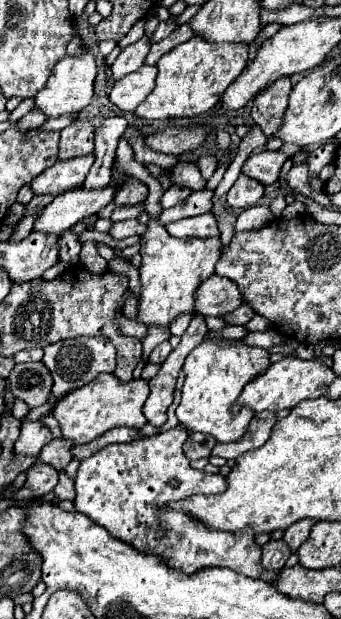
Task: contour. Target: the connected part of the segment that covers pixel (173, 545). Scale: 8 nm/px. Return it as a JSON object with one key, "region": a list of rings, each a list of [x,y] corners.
{"region":[[[178,424],[164,434],[126,444],[110,444],[92,458],[82,460],[74,478],[76,512],[86,514],[98,526],[106,528],[110,536],[132,548],[162,556],[168,568],[184,574],[220,566],[250,578],[260,578],[268,584],[276,582],[278,572],[268,572],[260,566],[262,548],[254,542],[252,528],[242,528],[238,532],[210,530],[196,518],[168,506],[172,500],[182,500],[192,494],[220,494],[226,490],[226,478],[222,474],[190,468],[190,460],[182,452],[186,438],[188,430]]]}

